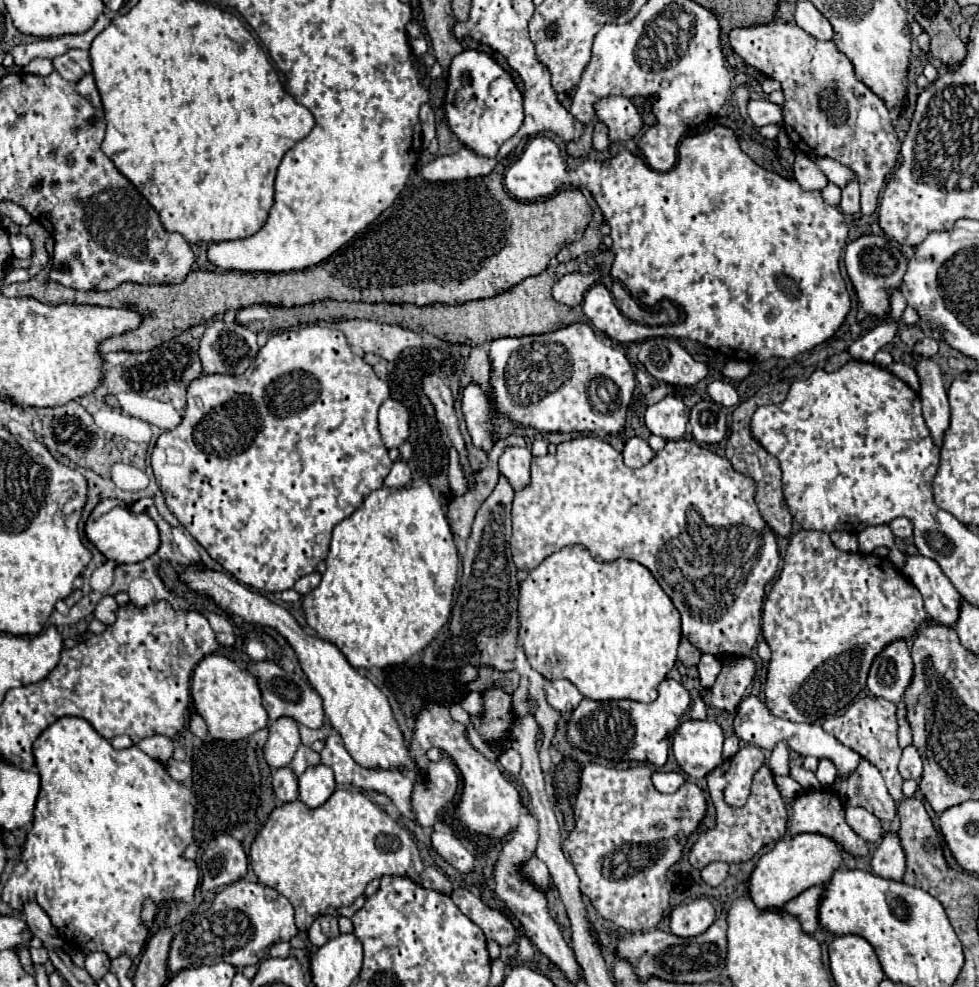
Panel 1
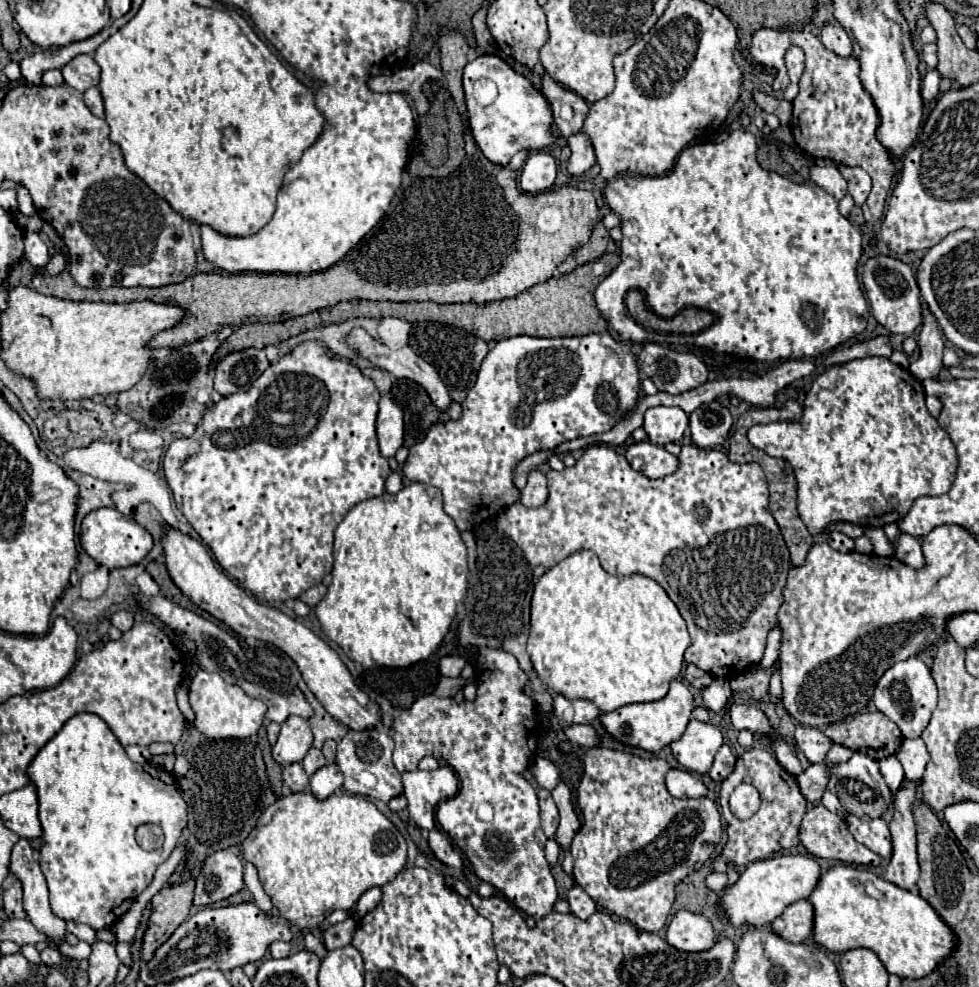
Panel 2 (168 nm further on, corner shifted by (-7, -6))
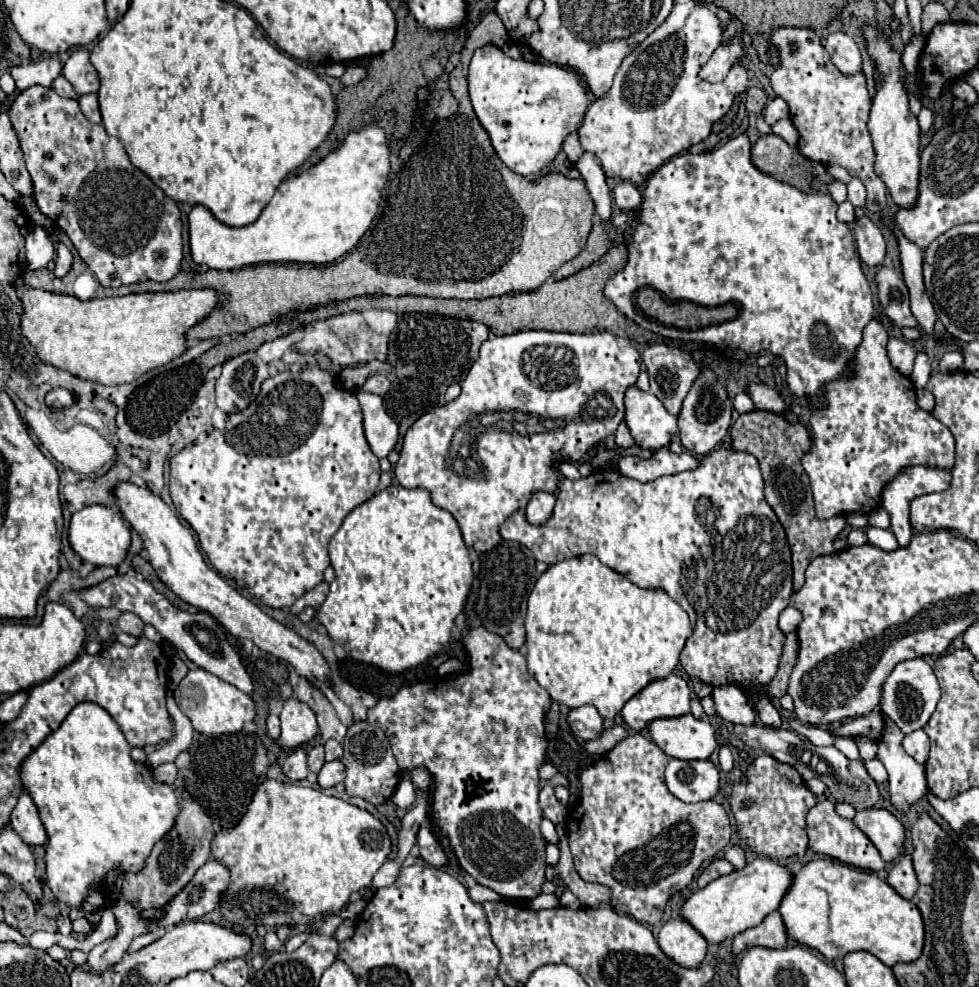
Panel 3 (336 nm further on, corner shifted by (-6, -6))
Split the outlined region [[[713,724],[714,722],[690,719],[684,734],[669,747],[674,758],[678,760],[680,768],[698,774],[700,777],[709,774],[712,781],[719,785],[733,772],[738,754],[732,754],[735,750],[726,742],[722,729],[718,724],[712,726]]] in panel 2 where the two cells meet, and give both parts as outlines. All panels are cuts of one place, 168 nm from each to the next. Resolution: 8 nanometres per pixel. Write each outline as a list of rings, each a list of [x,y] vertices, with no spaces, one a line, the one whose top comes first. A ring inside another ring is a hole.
[[[690,719],[684,734],[669,746],[680,768],[700,777],[710,773],[716,753],[726,743],[720,726],[713,724]]]
[[[726,742],[716,753],[709,773],[714,783],[719,785],[733,772],[738,754],[732,754],[732,752],[735,752],[734,748]]]

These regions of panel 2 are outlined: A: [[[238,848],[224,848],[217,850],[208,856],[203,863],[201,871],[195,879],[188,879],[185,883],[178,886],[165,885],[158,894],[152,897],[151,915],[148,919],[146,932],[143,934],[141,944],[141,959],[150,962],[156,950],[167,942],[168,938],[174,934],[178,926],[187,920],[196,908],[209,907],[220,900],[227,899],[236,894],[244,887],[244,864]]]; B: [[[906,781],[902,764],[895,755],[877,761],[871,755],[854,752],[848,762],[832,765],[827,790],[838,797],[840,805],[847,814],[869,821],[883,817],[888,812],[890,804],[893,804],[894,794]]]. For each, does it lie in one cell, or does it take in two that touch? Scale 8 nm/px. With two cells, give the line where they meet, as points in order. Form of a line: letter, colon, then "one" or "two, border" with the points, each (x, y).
A: two, border (195, 879), (192, 897), (192, 906), (194, 908)
B: two, border (879, 761), (879, 772), (885, 784), (894, 793)

